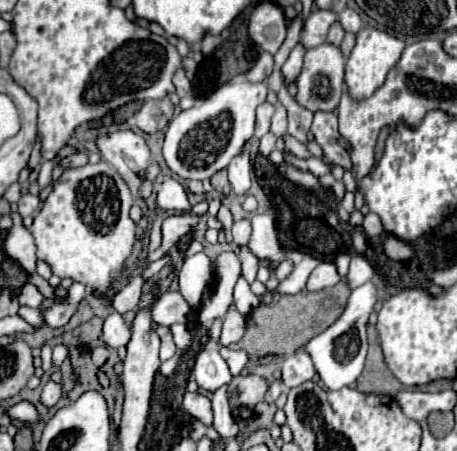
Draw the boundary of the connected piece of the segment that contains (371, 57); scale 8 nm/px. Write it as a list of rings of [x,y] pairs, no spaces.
[[[362,27],[356,35],[356,45],[354,45],[354,49],[348,57],[348,63],[346,63],[346,85],[348,85],[350,95],[354,99],[366,99],[378,87],[382,87],[388,71],[400,61],[404,47],[406,47],[404,41],[388,35],[386,31],[380,31],[374,27]]]

